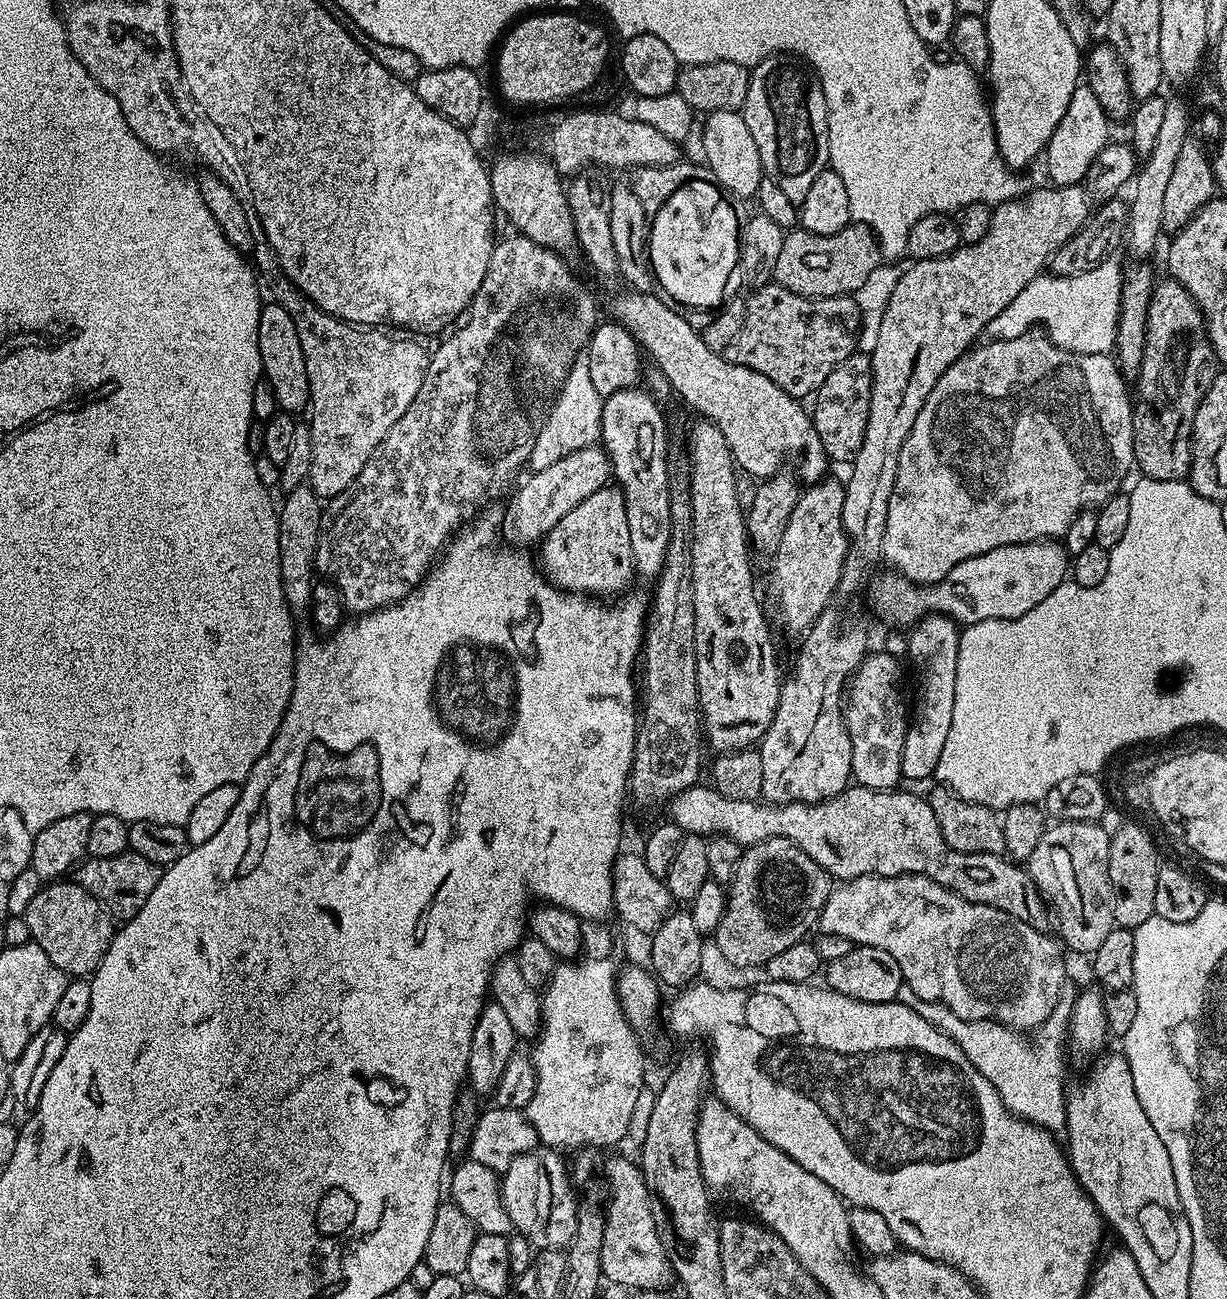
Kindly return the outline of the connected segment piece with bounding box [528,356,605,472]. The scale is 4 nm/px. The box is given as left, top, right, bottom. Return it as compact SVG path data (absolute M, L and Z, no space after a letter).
M577 357L572 363L571 370L567 373L564 383L559 385L553 404L547 409L543 426L535 438L534 450L528 466L532 472L544 470L554 466L559 459L572 454L574 450L595 445L600 440L601 418L604 409L604 397L598 394L598 390L591 381L587 357Z

